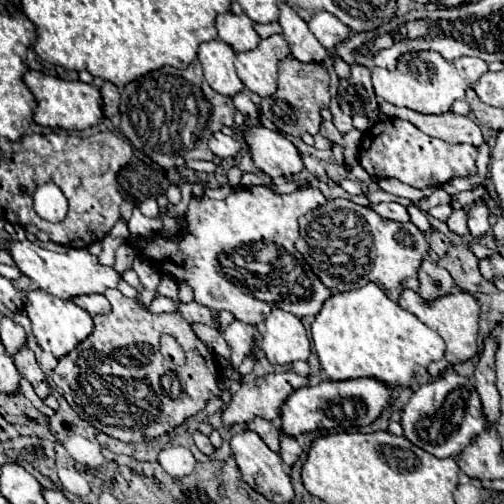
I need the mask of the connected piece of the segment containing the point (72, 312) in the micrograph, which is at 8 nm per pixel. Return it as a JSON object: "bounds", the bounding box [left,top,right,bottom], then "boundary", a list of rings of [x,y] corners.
{"bounds":[23,290,93,358],"boundary":[[[39,290],[27,292],[23,310],[31,320],[31,330],[33,330],[33,336],[37,338],[37,344],[45,352],[51,352],[55,358],[61,358],[71,350],[75,350],[75,346],[93,332],[93,318],[83,308],[75,306],[69,300],[59,300],[49,292],[39,292]]]}

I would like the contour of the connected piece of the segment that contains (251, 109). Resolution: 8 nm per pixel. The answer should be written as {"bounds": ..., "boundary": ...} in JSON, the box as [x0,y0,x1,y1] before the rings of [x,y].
{"bounds":[233,92,259,118],"boundary":[[[239,92],[239,94],[233,98],[233,104],[235,104],[235,108],[237,108],[241,114],[245,114],[245,116],[249,116],[249,118],[259,118],[259,108],[251,102],[251,98],[249,98],[245,92]]]}

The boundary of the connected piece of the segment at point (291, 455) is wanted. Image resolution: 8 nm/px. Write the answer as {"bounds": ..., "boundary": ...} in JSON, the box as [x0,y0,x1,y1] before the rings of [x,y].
{"bounds":[281,434,301,466],"boundary":[[[281,434],[281,458],[287,466],[293,466],[301,454],[301,446],[297,444],[295,438],[289,438],[289,436],[283,436]]]}

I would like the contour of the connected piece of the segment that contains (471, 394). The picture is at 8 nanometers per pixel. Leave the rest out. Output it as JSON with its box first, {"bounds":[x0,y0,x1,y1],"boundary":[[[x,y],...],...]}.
{"bounds":[401,372,485,458],"boundary":[[[455,372],[443,374],[443,378],[419,386],[401,412],[401,426],[407,440],[437,458],[449,458],[461,454],[471,446],[473,438],[485,430],[485,416],[477,390],[467,378]]]}

